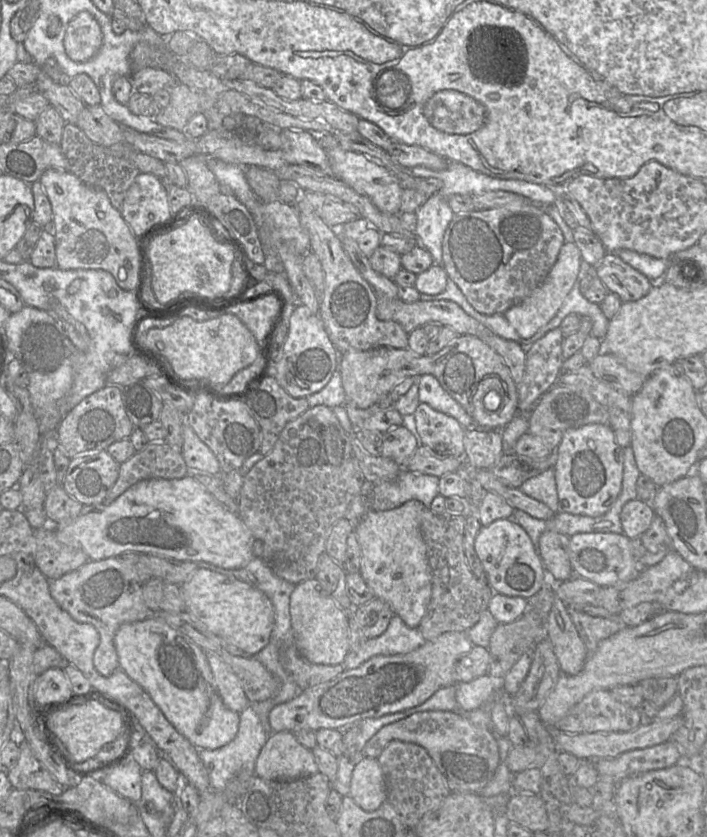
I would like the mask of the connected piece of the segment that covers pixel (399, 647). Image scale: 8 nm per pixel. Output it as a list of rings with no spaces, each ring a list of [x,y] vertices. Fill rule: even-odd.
[[[394,614],[383,634],[368,639],[358,652],[348,653],[341,665],[345,670],[355,669],[374,656],[406,654],[426,643],[417,629],[408,627],[397,614]]]

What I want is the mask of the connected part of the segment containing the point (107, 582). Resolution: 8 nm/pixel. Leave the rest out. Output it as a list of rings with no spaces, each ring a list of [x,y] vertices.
[[[122,555],[102,560],[89,561],[80,568],[51,580],[50,594],[59,606],[80,623],[92,625],[99,633],[100,642],[93,656],[95,669],[103,676],[110,676],[119,669],[119,661],[114,646],[114,637],[120,626],[124,623],[138,622],[153,616],[153,611],[147,607],[143,600],[142,585],[133,577],[132,571],[121,562]]]

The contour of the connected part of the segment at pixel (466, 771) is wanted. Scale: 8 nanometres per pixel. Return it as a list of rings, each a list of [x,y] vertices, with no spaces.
[[[417,712],[388,724],[365,744],[363,755],[377,758],[391,741],[410,742],[425,748],[452,793],[480,793],[493,777],[499,763],[498,743],[492,732],[453,712]]]

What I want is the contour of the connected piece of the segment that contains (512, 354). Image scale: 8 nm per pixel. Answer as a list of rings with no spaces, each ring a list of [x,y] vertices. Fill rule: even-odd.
[[[494,333],[484,337],[483,340],[503,358],[514,382],[518,385],[522,381],[525,372],[526,347]]]

